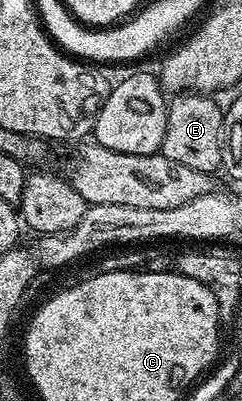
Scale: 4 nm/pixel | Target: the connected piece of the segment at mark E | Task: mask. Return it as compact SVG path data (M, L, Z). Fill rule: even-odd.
M177 93L168 100L167 133L160 154L191 169L216 172L225 158L225 111L205 93Z

